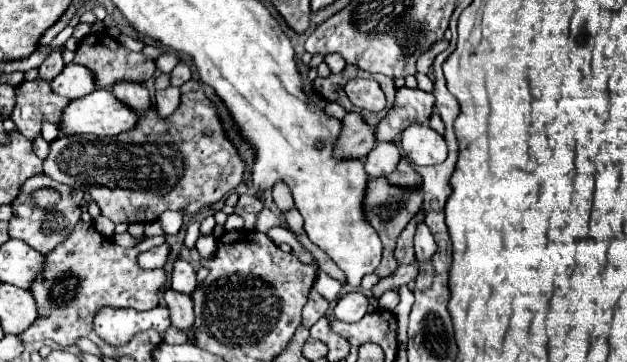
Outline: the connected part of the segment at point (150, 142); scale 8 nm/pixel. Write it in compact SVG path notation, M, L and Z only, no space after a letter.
M191 91L181 95L181 105L171 117L159 117L151 107L149 113L139 117L139 125L133 131L119 133L113 137L85 137L71 135L59 137L51 143L51 153L45 159L45 175L53 181L79 187L91 195L99 205L101 215L113 223L151 223L163 211L187 211L199 213L203 207L217 203L221 197L229 195L243 179L245 161L241 159L237 147L227 137L217 109L207 99L203 91Z

